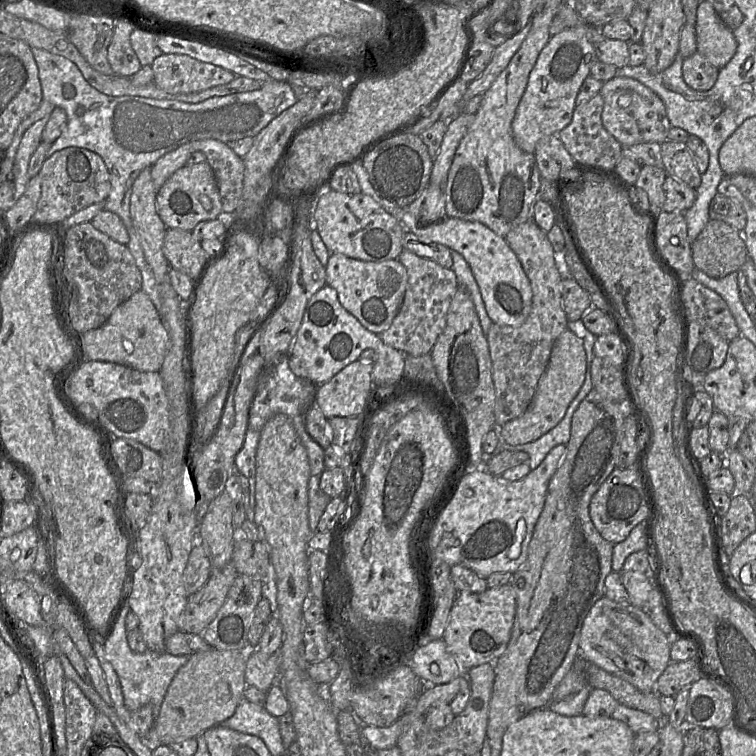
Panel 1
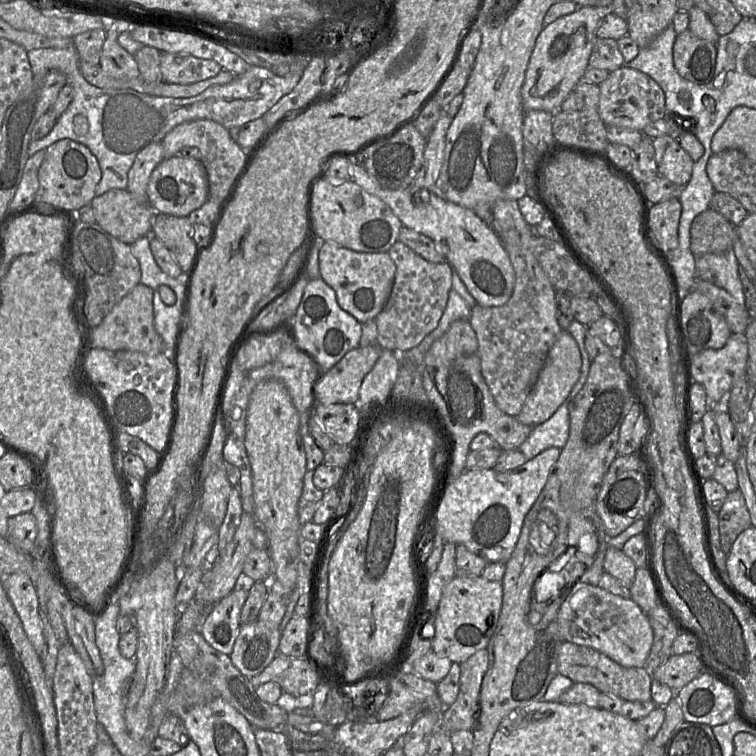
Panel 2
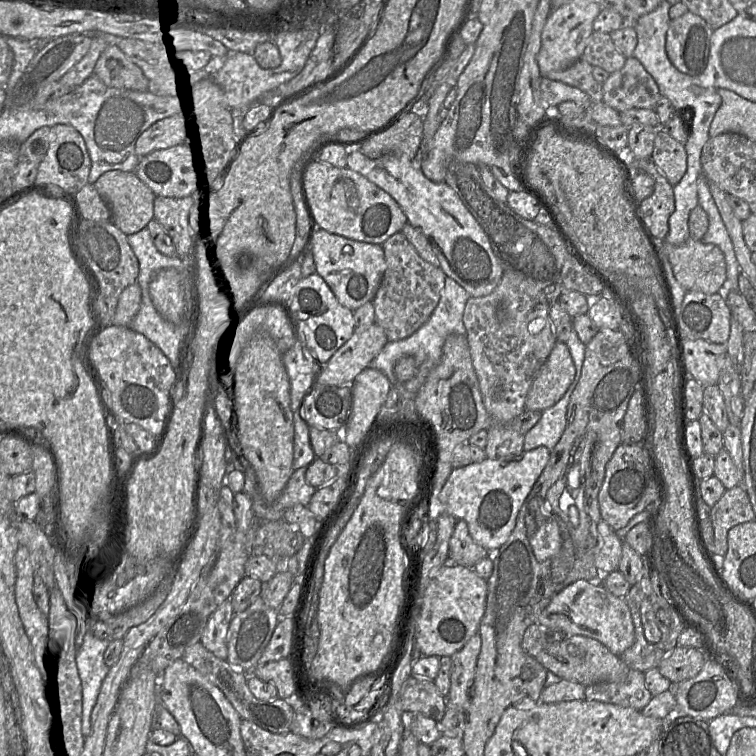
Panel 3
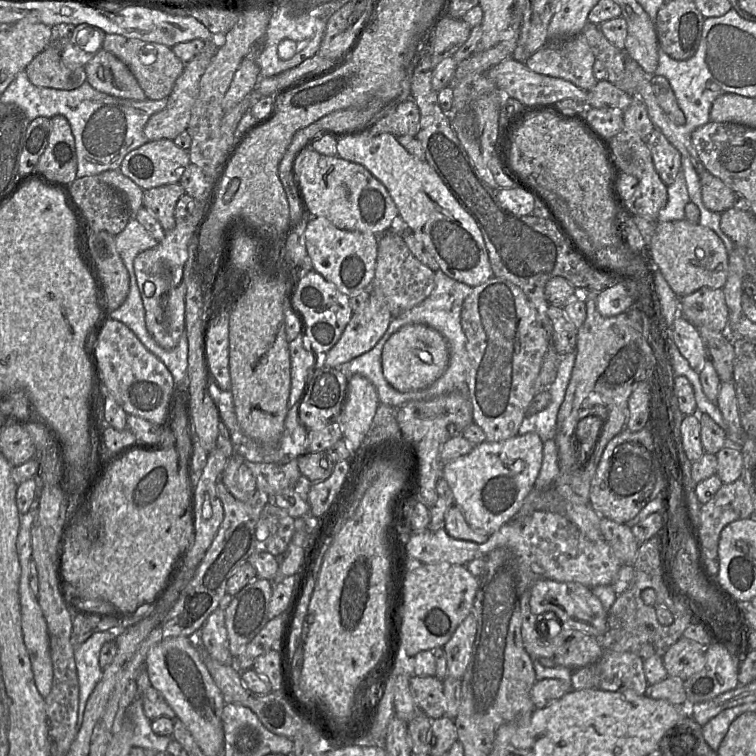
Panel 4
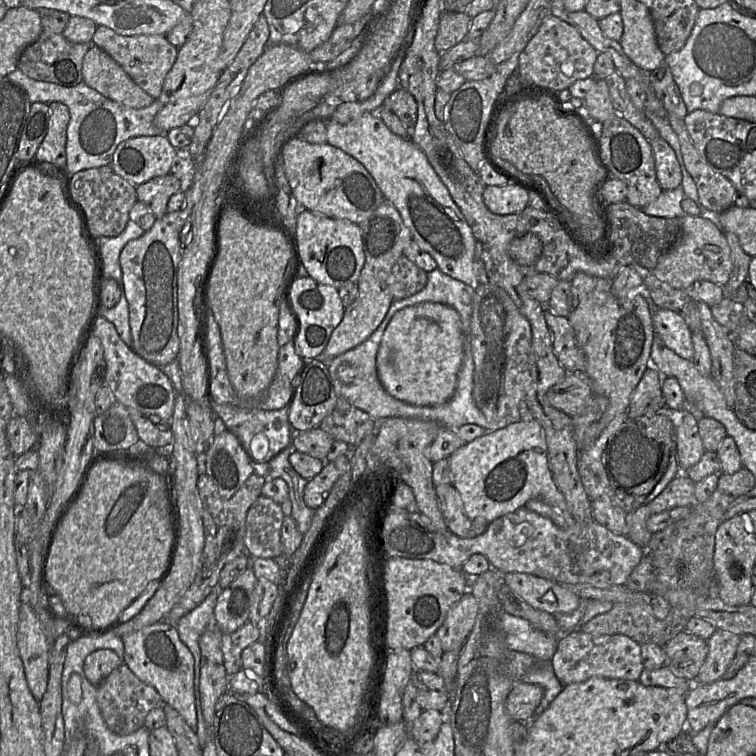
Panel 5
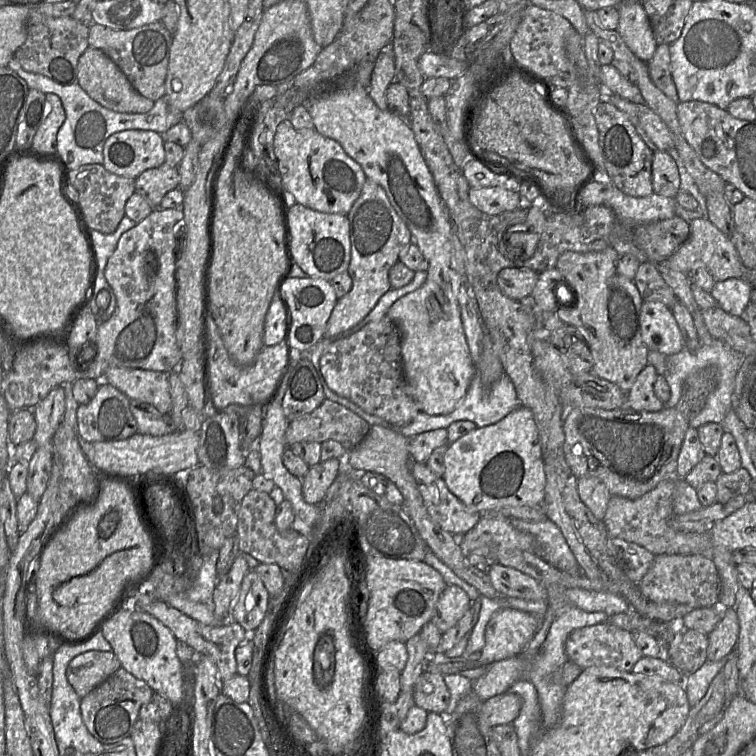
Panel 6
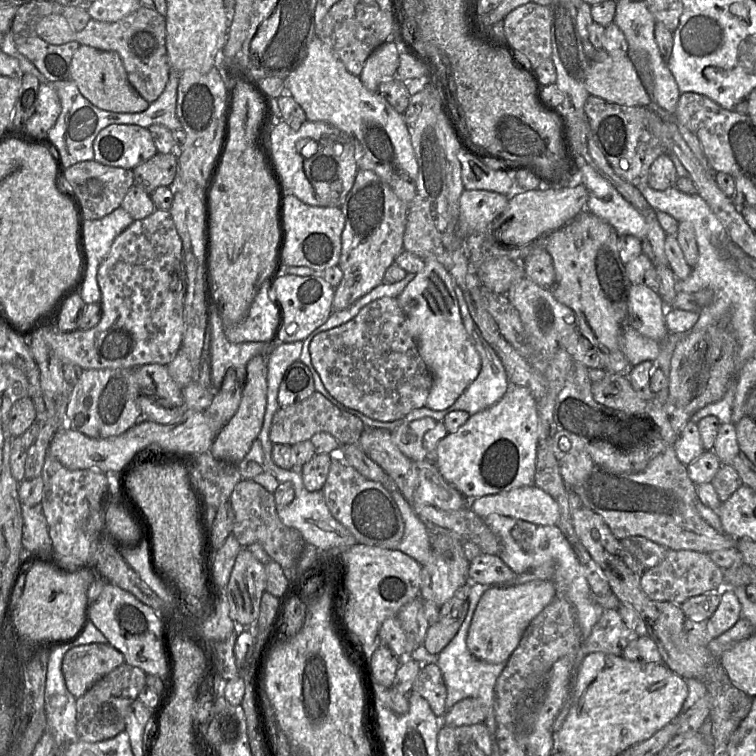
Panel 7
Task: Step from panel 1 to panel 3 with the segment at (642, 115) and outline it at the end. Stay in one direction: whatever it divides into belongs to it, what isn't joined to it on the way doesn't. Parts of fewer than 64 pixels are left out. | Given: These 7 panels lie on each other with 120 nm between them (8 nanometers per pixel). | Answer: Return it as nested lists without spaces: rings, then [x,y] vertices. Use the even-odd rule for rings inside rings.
[[[634,56],[602,84],[602,101],[617,112],[629,109],[654,110],[662,96],[653,77]]]

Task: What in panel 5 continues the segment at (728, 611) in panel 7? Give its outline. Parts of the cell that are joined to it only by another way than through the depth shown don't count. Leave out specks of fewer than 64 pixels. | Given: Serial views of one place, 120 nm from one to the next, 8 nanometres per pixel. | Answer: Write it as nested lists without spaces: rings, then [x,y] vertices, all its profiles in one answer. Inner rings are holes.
[[[716,629],[707,640],[708,653],[704,664],[693,681],[694,684],[710,684],[722,679],[736,656],[741,636],[727,630]]]

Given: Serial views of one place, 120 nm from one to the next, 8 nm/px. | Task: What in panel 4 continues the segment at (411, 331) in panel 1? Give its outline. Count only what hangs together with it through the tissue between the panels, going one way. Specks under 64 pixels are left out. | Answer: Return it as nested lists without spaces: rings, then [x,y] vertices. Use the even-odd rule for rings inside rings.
[[[388,230],[385,234],[378,235],[375,276],[369,293],[374,294],[387,305],[393,318],[425,300],[434,287],[434,271],[412,254],[399,232]]]

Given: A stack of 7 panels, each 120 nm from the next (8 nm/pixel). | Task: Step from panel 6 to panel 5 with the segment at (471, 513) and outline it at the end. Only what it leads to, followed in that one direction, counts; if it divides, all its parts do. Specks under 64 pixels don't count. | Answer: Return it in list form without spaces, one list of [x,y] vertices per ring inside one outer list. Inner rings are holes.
[[[452,484],[435,487],[439,506],[447,528],[461,538],[473,538],[485,532],[488,522],[484,518],[469,518],[464,511],[461,497]]]

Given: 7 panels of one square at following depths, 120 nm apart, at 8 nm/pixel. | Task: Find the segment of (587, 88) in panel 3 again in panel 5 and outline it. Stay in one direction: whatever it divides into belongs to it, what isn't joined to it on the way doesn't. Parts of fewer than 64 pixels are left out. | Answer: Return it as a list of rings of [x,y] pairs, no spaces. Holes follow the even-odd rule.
[[[550,14],[544,18],[537,33],[519,55],[517,74],[526,83],[549,87],[559,95],[575,81],[594,75],[597,56],[598,52],[574,27]]]

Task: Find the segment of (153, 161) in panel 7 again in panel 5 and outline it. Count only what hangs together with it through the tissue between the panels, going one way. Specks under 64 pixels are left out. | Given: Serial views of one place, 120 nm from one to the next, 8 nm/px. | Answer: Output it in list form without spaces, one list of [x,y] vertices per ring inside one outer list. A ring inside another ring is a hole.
[[[171,173],[156,177],[136,187],[137,199],[148,205],[158,219],[168,213],[170,197],[180,190],[185,191],[185,183]]]

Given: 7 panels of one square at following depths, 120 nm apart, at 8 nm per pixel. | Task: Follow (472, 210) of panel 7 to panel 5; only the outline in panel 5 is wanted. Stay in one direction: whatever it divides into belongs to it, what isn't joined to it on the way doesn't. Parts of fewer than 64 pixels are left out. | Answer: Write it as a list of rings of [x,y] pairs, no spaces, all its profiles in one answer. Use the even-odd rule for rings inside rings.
[[[511,183],[505,186],[486,186],[483,201],[494,214],[515,214],[528,206],[528,192]]]

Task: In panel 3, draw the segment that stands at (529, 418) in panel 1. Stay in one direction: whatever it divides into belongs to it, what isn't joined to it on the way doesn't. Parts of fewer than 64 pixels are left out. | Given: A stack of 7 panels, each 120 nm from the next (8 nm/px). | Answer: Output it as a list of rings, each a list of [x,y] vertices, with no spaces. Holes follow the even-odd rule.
[[[557,341],[536,375],[525,401],[525,410],[543,411],[556,404],[573,382],[576,369],[566,343]]]

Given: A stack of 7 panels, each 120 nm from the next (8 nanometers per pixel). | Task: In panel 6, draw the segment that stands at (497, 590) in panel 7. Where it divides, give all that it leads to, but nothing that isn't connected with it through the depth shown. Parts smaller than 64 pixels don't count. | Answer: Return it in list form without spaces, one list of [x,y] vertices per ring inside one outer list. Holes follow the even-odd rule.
[[[502,608],[496,611],[487,623],[485,645],[480,650],[482,665],[501,661],[524,651],[528,643],[542,626],[543,618],[514,608]]]

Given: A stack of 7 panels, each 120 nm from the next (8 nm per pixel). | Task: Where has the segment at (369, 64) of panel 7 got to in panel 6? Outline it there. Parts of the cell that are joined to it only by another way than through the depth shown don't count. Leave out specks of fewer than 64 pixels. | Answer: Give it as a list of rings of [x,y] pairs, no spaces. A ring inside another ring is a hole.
[[[386,45],[379,52],[367,88],[368,95],[381,110],[388,110],[386,90],[395,80],[395,59],[392,47]]]

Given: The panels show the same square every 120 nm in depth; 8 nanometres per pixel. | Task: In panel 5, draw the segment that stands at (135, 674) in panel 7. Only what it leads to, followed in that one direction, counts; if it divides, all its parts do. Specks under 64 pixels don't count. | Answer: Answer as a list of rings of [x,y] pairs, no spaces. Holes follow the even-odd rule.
[[[124,663],[98,685],[96,700],[107,727],[122,736],[140,729],[152,709],[163,708],[166,704],[153,686],[140,680]]]

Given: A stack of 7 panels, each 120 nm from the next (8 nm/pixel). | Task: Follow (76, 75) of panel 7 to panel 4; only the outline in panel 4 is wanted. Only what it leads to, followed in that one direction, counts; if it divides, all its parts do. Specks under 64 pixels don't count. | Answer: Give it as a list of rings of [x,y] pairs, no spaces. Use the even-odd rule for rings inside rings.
[[[104,49],[85,65],[85,72],[86,81],[100,92],[130,100],[148,99],[129,68]]]

